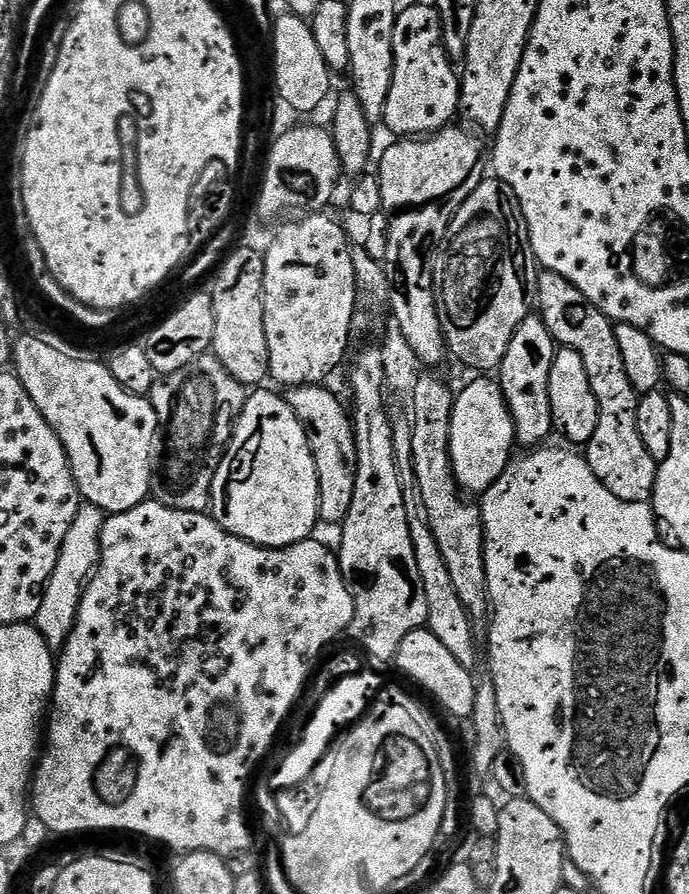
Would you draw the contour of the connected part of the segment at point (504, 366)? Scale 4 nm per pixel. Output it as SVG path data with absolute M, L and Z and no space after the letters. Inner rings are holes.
M529 314L514 330L510 346L498 369L498 383L514 418L517 445L540 446L548 435L553 435L554 425L550 410L550 366L554 362L558 345L552 339L548 321L538 314Z

